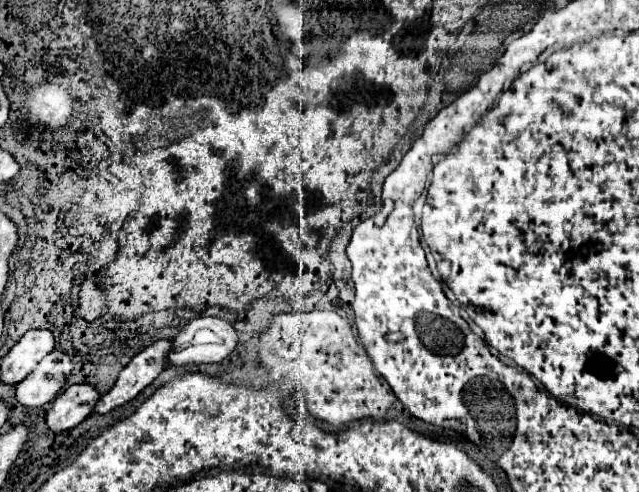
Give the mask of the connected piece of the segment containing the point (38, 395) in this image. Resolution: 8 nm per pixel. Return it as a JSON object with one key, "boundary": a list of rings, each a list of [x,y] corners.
{"boundary":[[[54,349],[24,381],[18,383],[16,399],[24,407],[42,407],[46,403],[52,403],[64,389],[72,369],[72,359],[64,351]]]}

